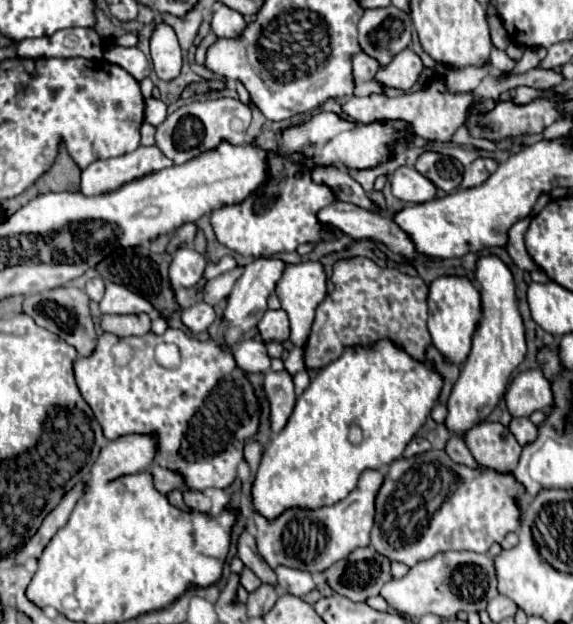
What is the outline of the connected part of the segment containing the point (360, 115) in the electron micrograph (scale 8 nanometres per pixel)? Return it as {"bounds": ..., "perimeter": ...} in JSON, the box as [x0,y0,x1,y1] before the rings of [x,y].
{"bounds":[343,75,473,141],"perimeter":[[[435,75],[429,85],[415,93],[405,93],[399,97],[389,99],[387,95],[369,95],[369,97],[353,97],[349,103],[343,105],[343,111],[353,121],[385,121],[385,119],[403,119],[411,125],[413,135],[433,139],[433,141],[451,141],[453,133],[463,125],[463,117],[467,107],[473,103],[473,93],[451,93],[447,89],[445,77]]]}

